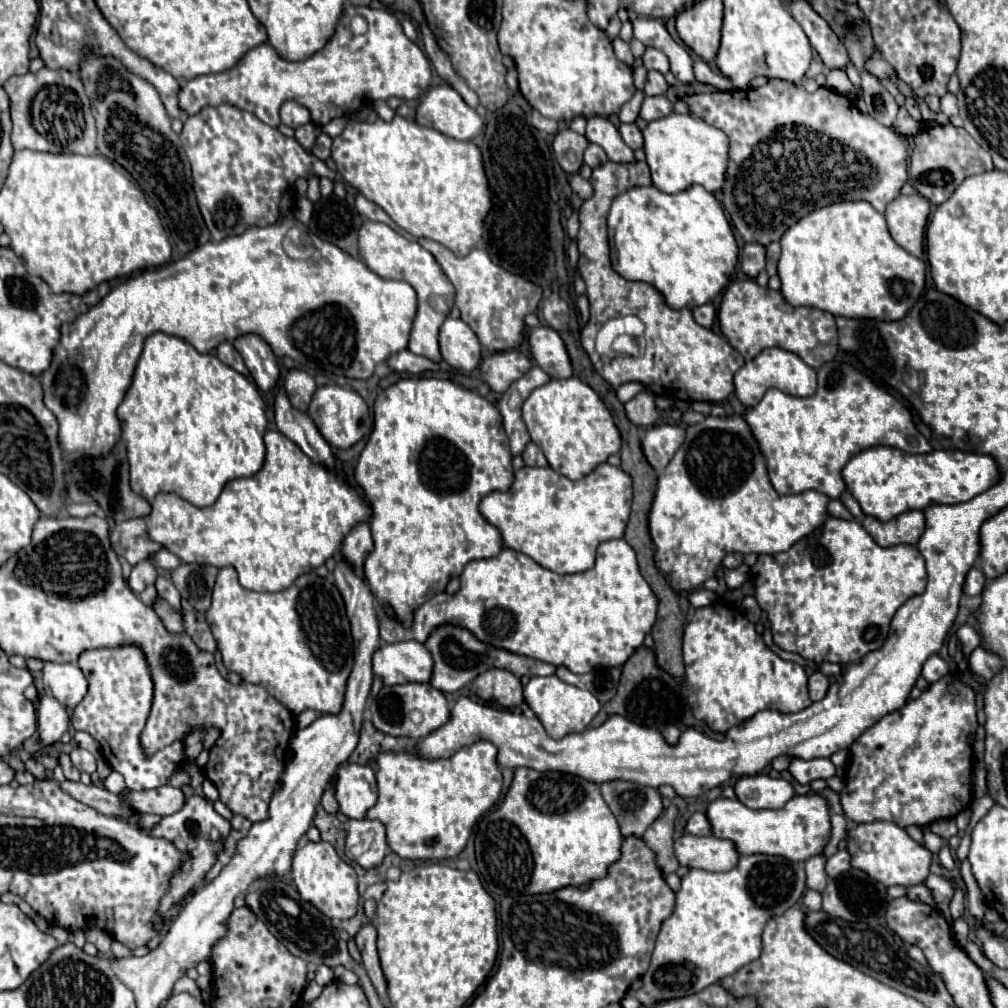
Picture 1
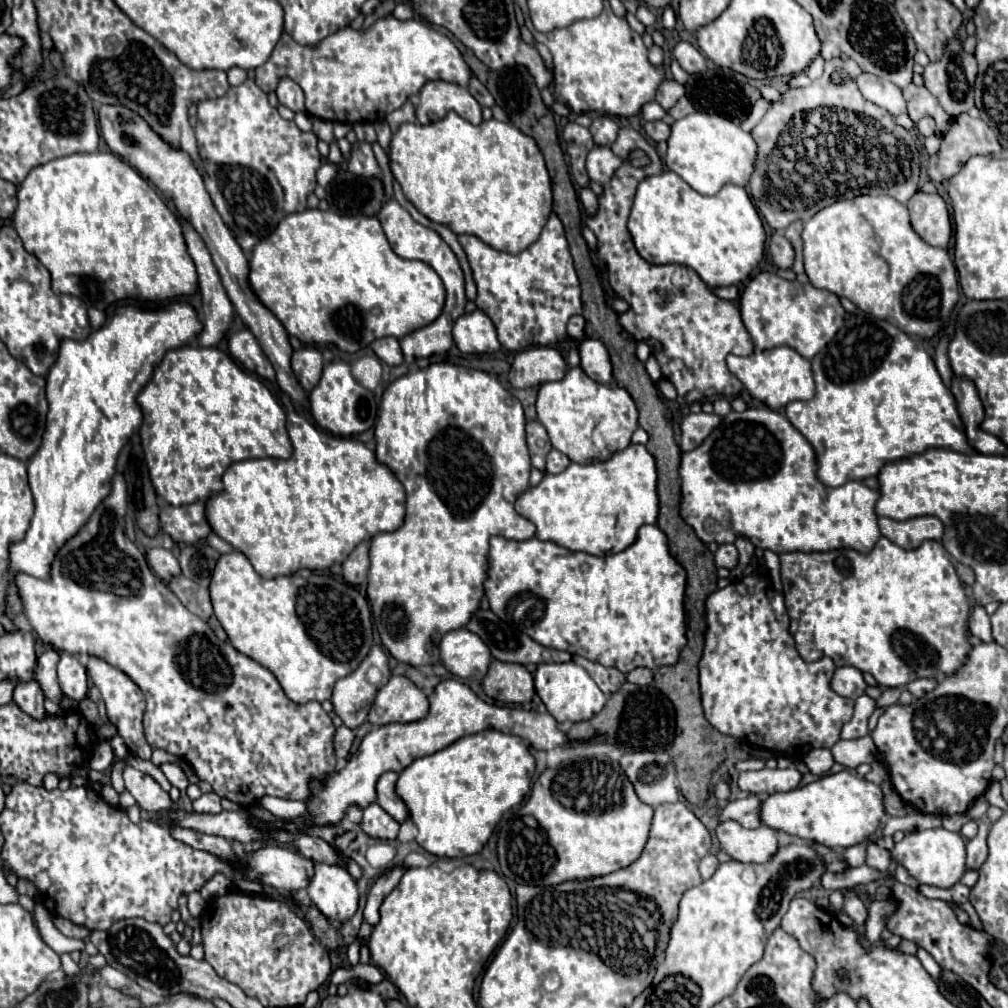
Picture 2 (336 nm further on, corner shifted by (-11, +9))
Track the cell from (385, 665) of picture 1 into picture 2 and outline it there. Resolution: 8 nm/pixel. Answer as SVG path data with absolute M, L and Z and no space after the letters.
M466 628L448 632L440 642L440 660L458 678L484 678L492 662L486 642Z

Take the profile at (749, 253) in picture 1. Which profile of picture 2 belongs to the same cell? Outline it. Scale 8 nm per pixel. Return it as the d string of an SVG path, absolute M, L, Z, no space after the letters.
M776 232L772 238L770 238L770 254L774 258L774 264L778 264L780 268L792 268L794 264L794 248L792 244L784 238L782 232Z

